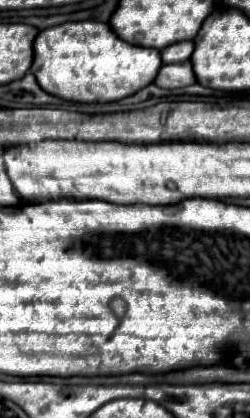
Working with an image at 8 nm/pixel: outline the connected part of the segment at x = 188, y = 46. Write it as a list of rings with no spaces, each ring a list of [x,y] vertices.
[[[182,41],[182,43],[174,43],[166,49],[162,49],[162,59],[190,59],[190,55],[194,53],[194,43],[192,41]]]

